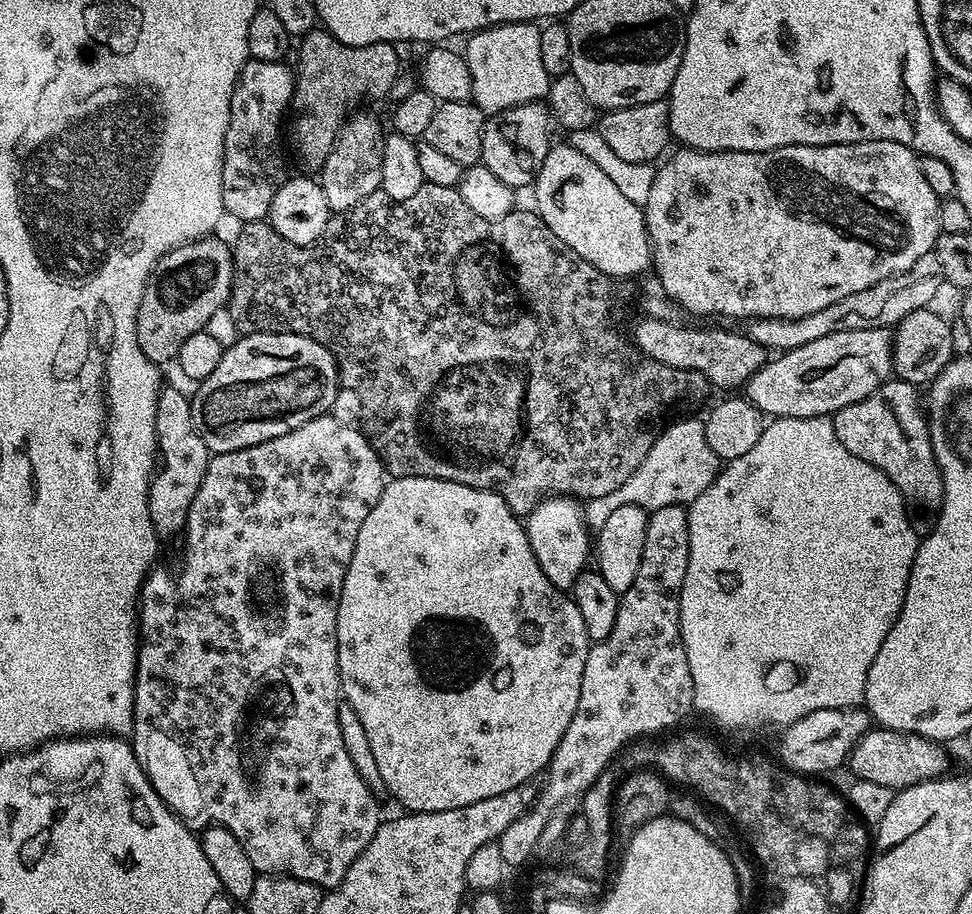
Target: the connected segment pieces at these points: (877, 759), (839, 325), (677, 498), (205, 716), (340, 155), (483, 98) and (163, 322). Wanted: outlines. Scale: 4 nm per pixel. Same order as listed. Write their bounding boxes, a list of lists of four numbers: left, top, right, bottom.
[[846,727,948,790],[746,254,946,353],[584,418,722,530],[134,414,386,890],[318,119,385,214],[462,22,550,113],[136,234,234,366]]

